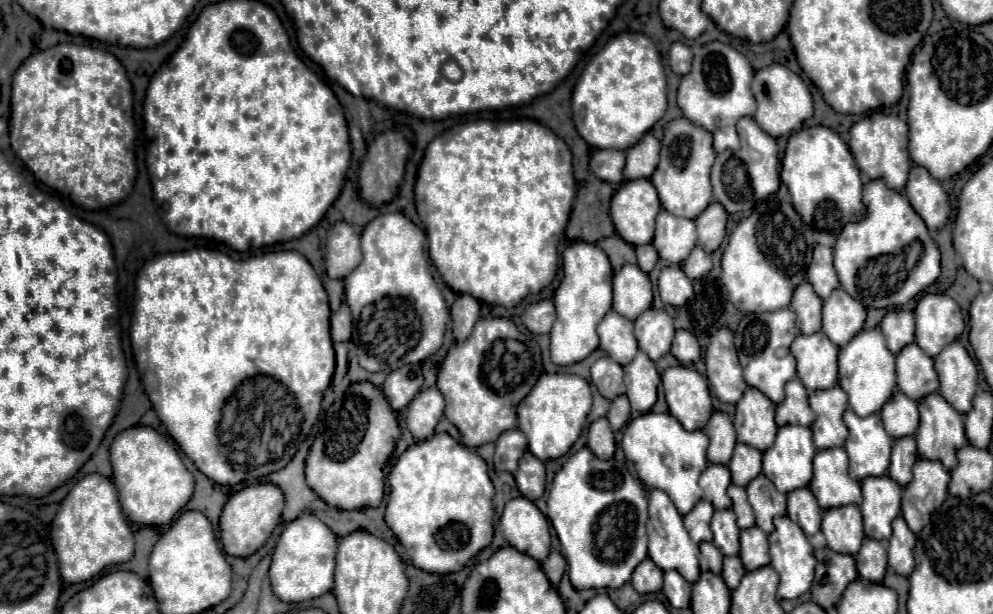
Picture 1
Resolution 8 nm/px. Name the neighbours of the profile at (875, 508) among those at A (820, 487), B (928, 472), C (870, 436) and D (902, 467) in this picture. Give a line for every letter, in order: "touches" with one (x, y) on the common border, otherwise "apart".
A: touches (861, 493)
B: touches (900, 500)
C: touches (873, 476)
D: touches (894, 481)

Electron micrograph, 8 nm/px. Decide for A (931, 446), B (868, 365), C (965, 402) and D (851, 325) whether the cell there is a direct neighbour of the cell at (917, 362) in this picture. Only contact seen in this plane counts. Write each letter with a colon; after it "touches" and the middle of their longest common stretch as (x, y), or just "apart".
A: touches (928, 395)
B: touches (895, 371)
C: touches (937, 374)
D: apart

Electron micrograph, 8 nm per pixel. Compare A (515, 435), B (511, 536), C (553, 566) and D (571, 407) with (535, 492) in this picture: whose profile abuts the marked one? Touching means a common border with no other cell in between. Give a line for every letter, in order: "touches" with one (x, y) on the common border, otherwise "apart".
A: touches (519, 460)
B: touches (527, 498)
C: apart
D: touches (535, 456)

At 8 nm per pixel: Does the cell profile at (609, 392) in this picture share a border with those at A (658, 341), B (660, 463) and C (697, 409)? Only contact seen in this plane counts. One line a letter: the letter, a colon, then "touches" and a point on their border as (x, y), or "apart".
A: apart
B: apart
C: apart

